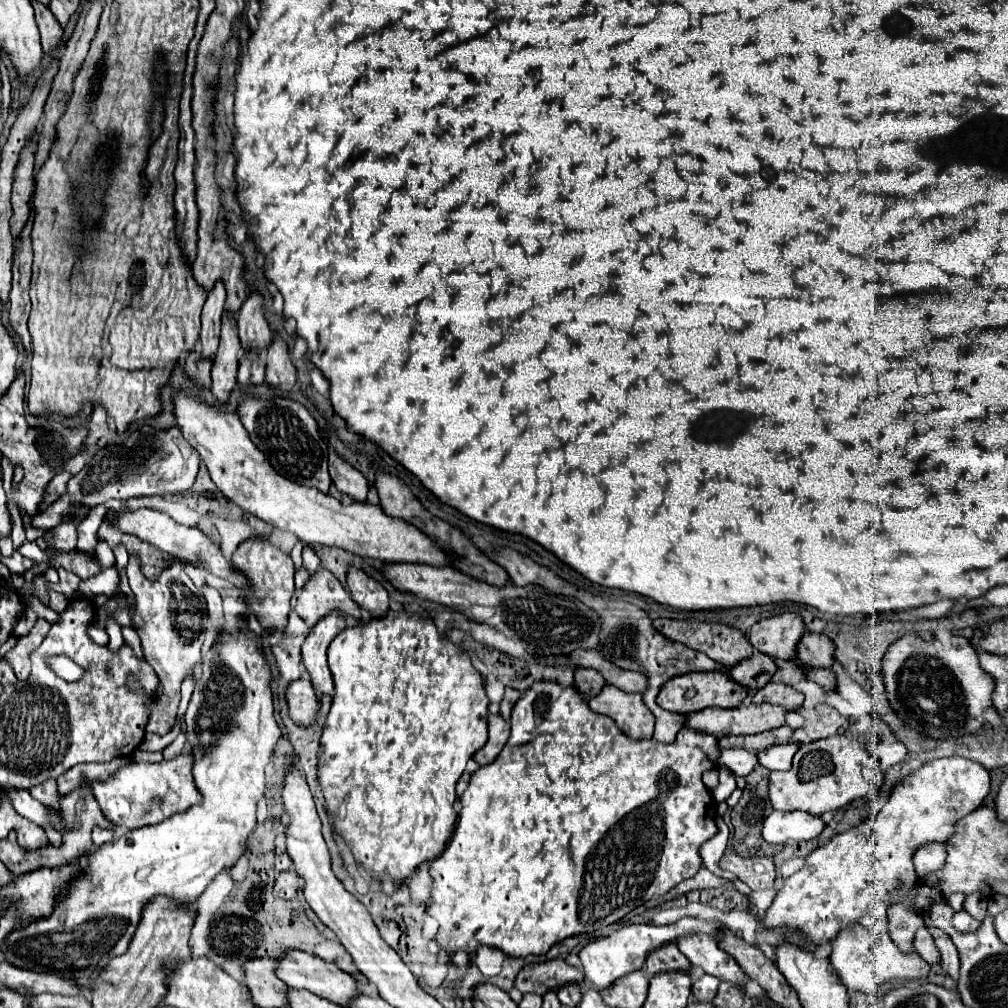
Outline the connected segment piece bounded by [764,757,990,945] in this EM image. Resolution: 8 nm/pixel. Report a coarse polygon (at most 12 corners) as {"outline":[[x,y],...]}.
{"outline":[[926,763],[784,881],[766,927],[816,945],[886,931],[914,851],[978,809],[990,775]]}

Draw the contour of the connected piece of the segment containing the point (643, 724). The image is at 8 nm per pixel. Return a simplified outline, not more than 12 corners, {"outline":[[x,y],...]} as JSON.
{"outline":[[606,685],[588,705],[632,739],[654,733],[642,693]]}

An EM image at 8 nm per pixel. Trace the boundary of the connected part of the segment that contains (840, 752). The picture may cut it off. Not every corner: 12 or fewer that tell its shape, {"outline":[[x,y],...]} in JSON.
{"outline":[[854,735],[806,743],[770,775],[780,811],[824,815],[884,773]]}

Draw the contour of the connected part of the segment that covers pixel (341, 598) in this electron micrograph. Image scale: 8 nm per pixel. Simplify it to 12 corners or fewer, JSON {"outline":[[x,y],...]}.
{"outline":[[326,569],[298,591],[294,611],[314,627],[332,609],[360,619],[358,603]]}

